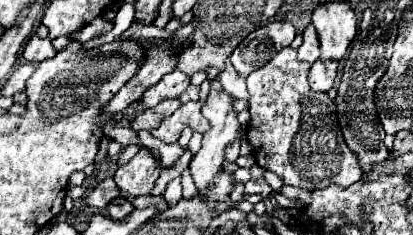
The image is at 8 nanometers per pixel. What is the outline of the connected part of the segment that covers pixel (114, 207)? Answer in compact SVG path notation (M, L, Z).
M119 197L119 199L115 199L111 205L109 205L109 215L111 215L111 219L123 219L127 213L131 213L135 207L127 201L127 199L123 199L123 197Z

